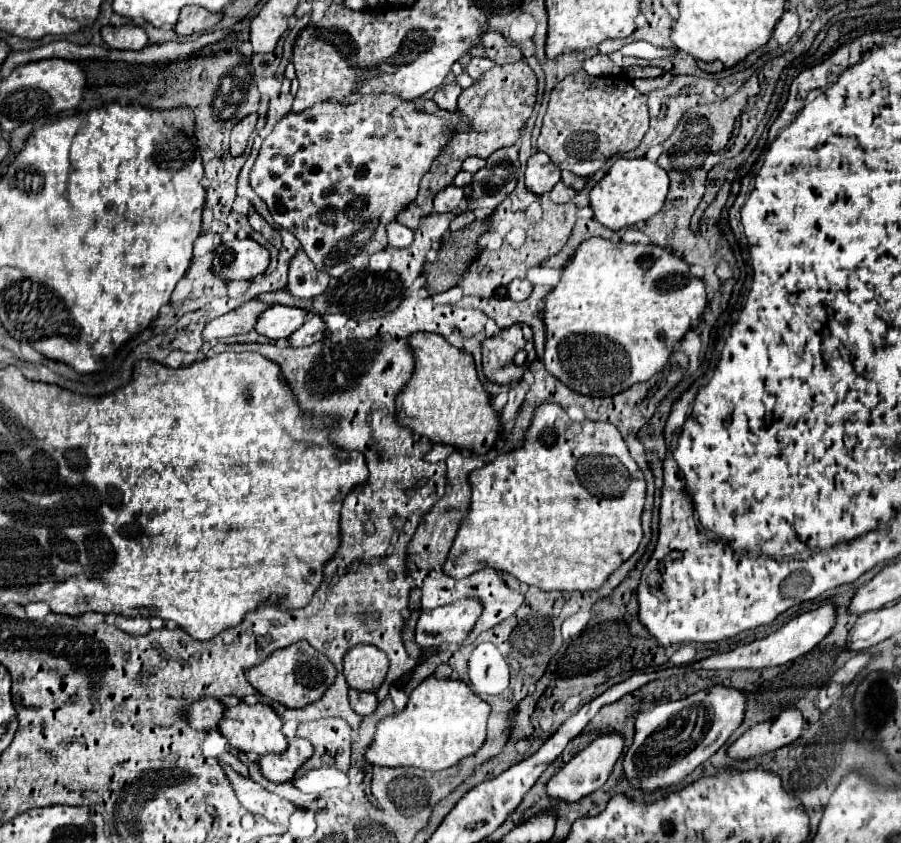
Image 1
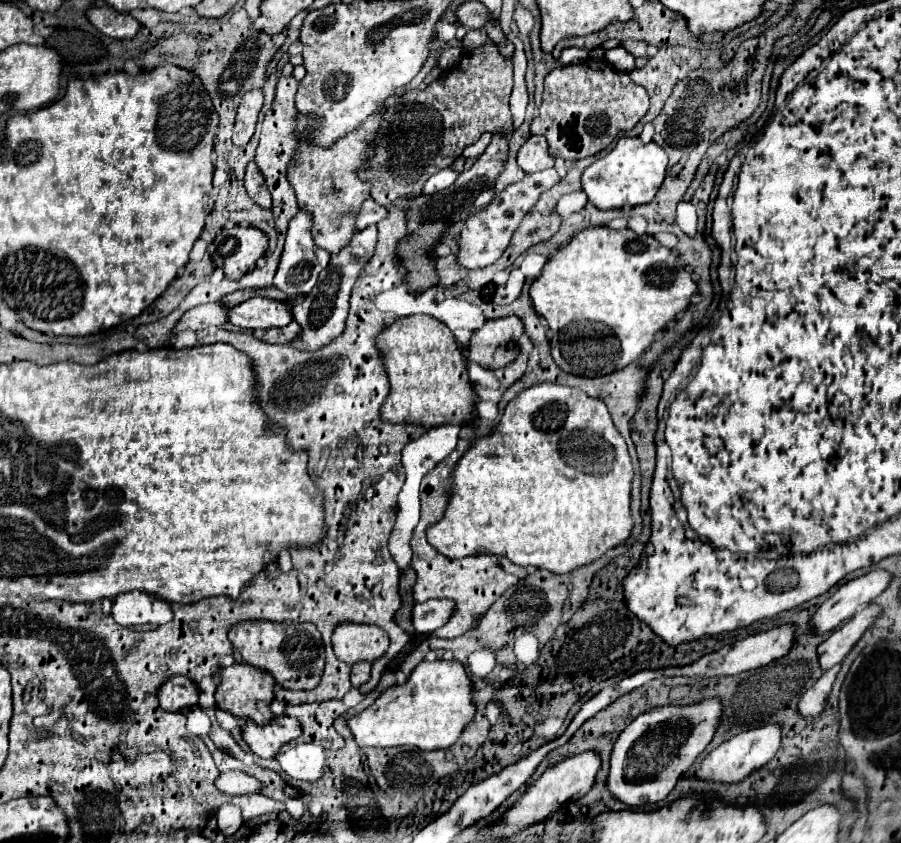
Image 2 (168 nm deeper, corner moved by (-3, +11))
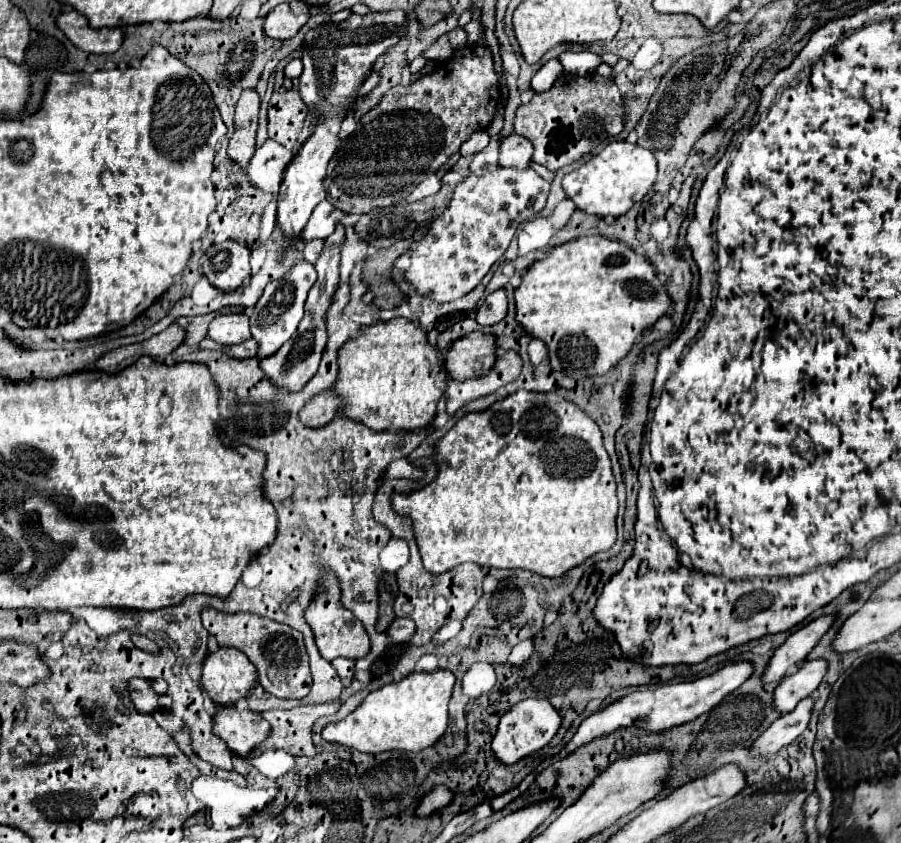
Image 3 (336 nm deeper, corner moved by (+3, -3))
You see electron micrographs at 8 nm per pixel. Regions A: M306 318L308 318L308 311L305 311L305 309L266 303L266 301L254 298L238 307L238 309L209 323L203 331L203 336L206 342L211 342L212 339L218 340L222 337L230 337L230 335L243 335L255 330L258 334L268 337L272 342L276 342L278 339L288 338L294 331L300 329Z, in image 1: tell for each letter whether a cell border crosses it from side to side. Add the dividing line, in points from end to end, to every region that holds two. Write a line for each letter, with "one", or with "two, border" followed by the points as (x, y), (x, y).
A: two, border (273, 306), (270, 306), (257, 319), (253, 327), (254, 329)

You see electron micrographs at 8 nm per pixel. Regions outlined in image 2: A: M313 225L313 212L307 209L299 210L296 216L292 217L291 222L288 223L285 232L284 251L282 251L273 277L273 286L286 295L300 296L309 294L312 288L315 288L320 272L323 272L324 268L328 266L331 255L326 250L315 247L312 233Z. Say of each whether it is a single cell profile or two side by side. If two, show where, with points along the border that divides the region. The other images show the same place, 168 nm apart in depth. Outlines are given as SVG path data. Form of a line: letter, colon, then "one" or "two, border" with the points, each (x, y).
A: one

